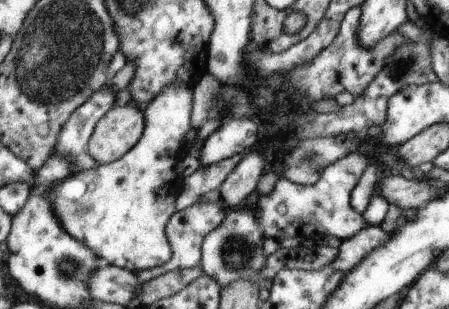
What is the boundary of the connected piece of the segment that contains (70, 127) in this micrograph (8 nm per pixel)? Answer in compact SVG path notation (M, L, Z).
M109 83L103 86L101 90L97 90L82 107L79 107L78 110L74 112L70 118L70 122L63 127L62 135L59 136L59 142L54 152L57 152L57 154L63 156L63 158L67 158L67 160L71 160L71 164L74 165L73 172L78 173L82 170L96 169L97 166L99 166L95 158L91 156L88 144L101 118L115 106L117 92L111 90L111 88L107 88L107 86L109 86Z

